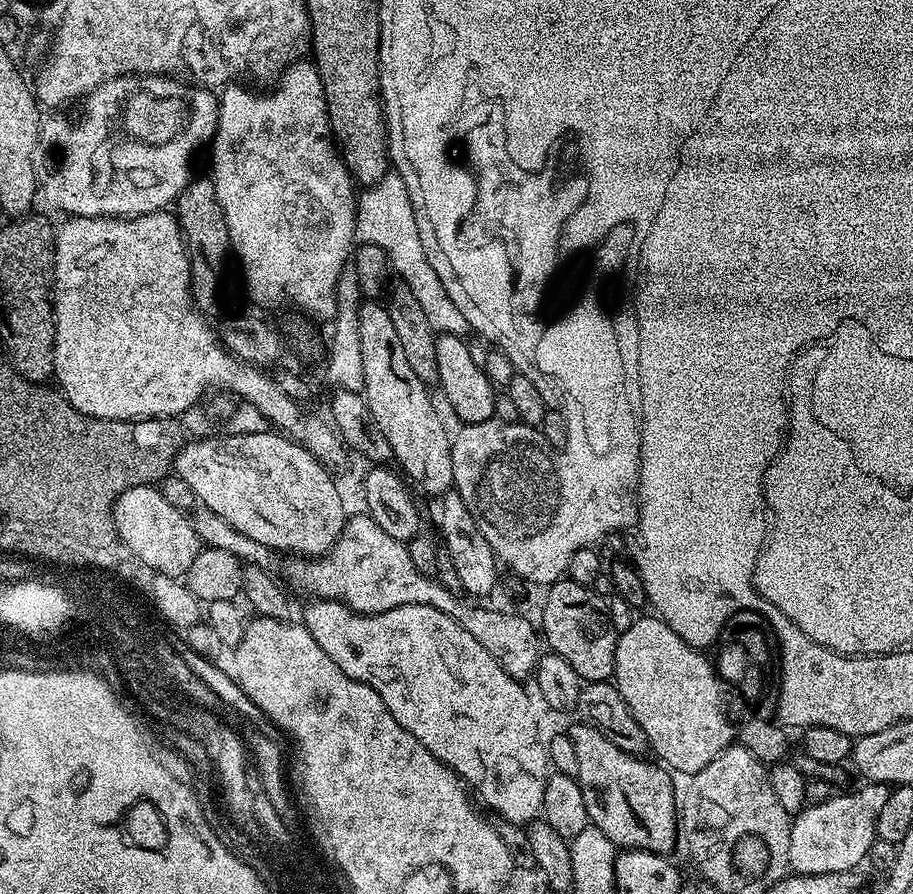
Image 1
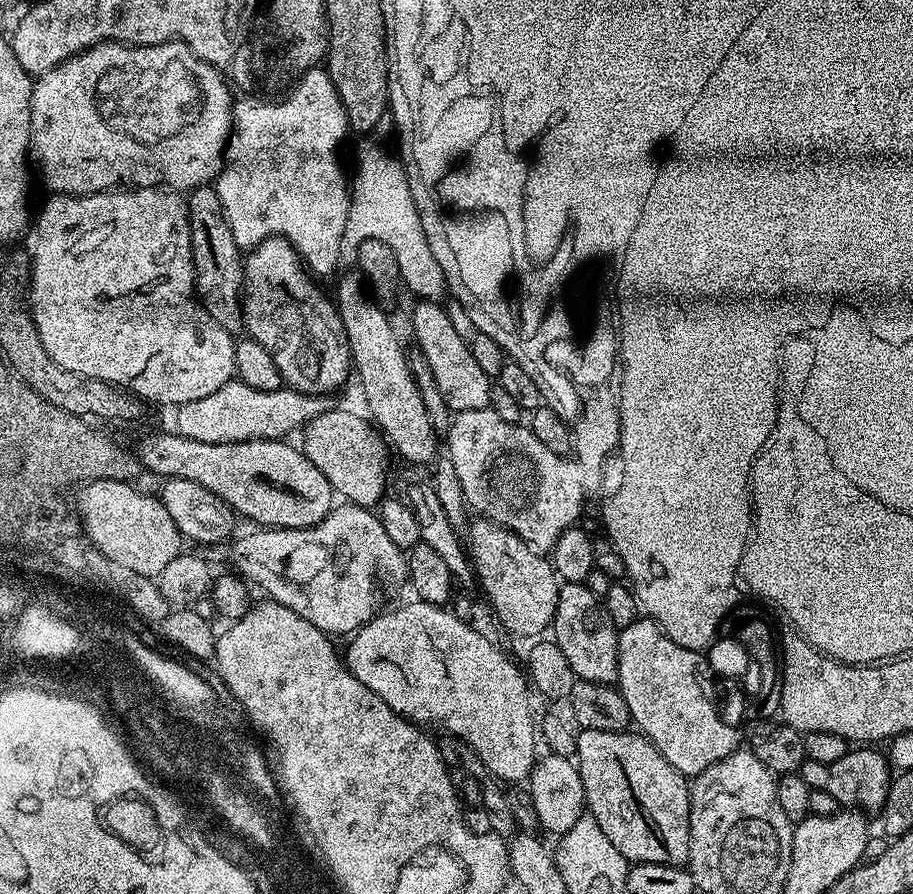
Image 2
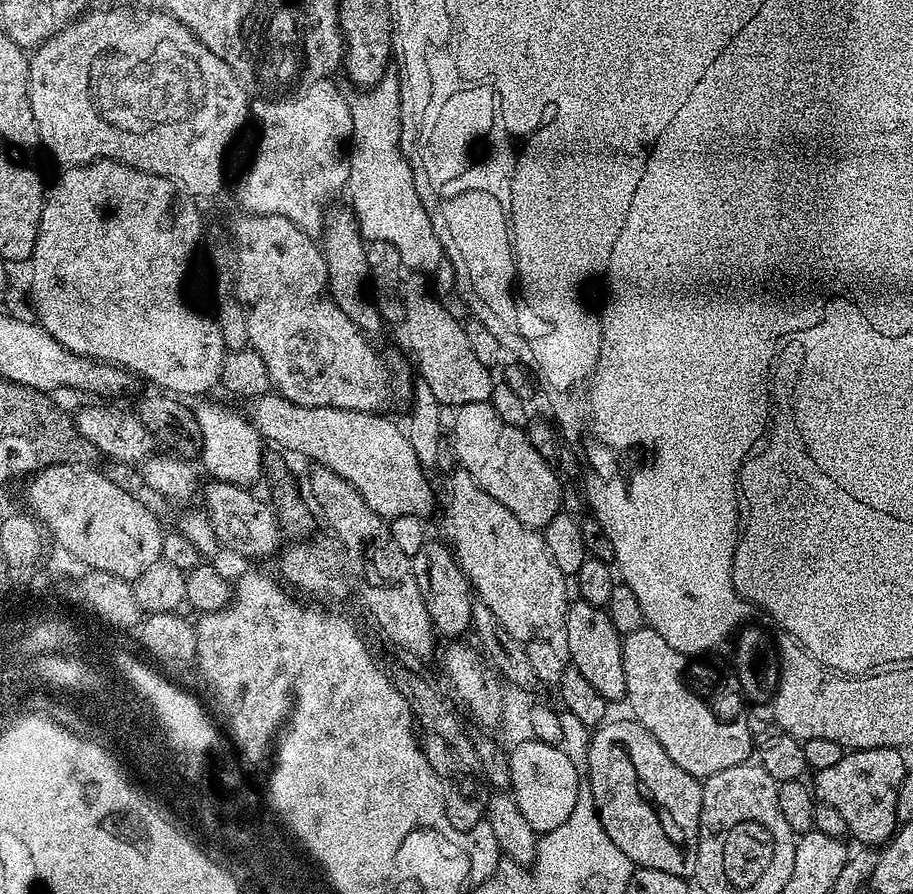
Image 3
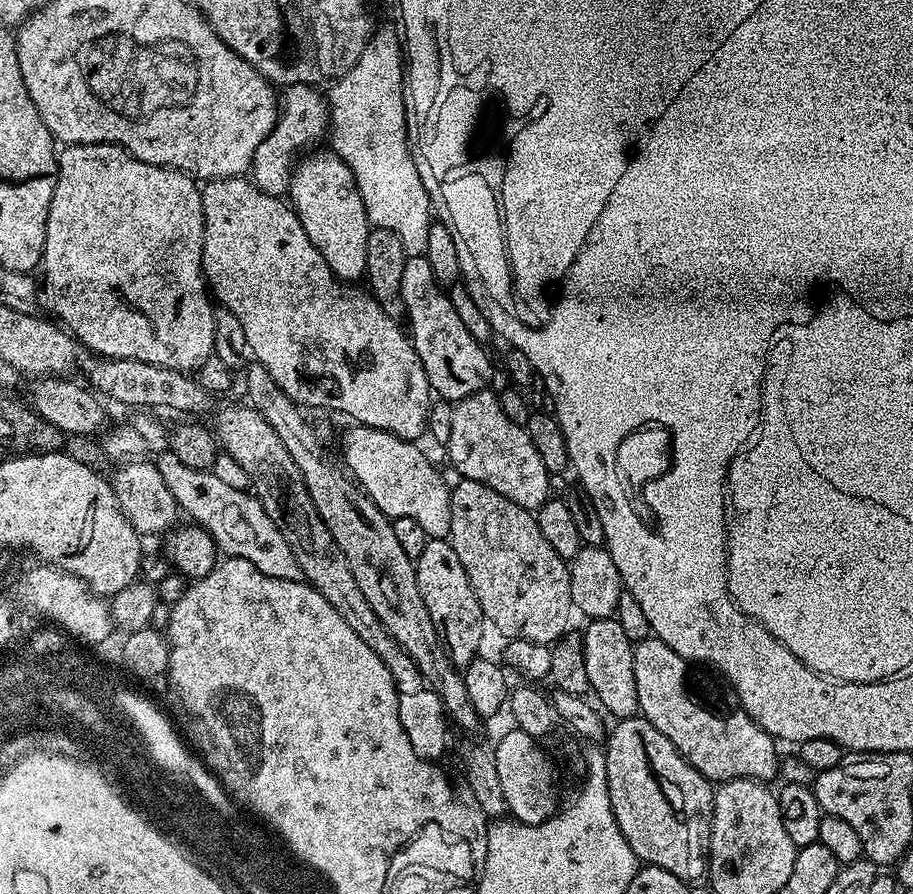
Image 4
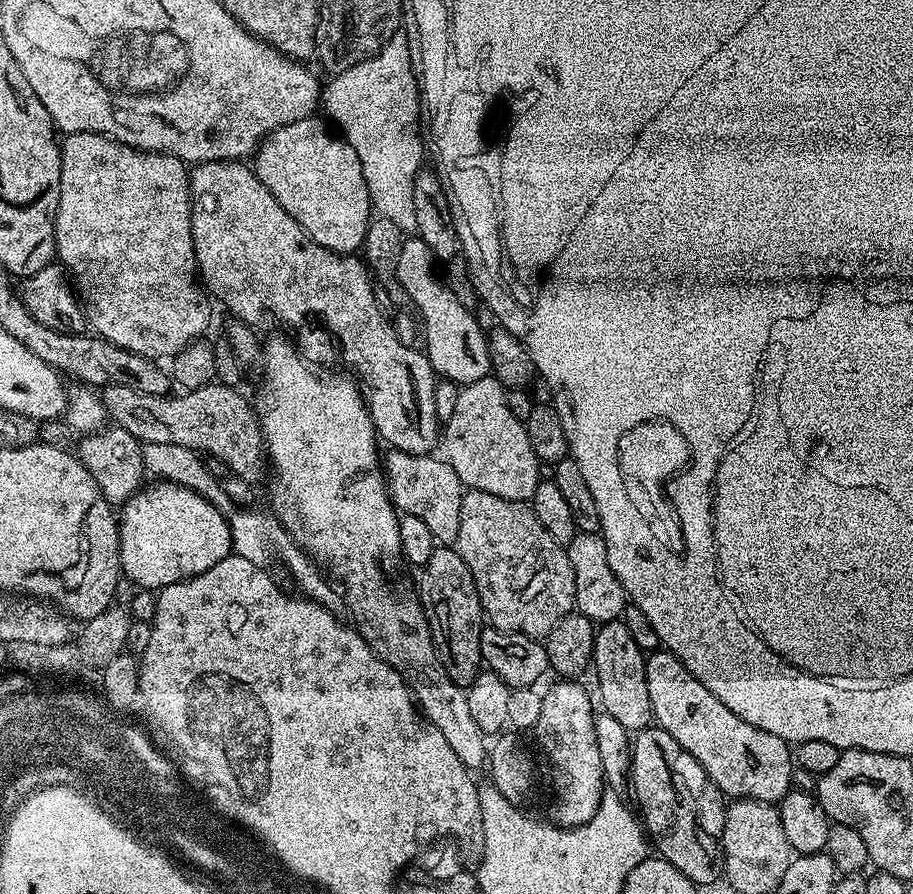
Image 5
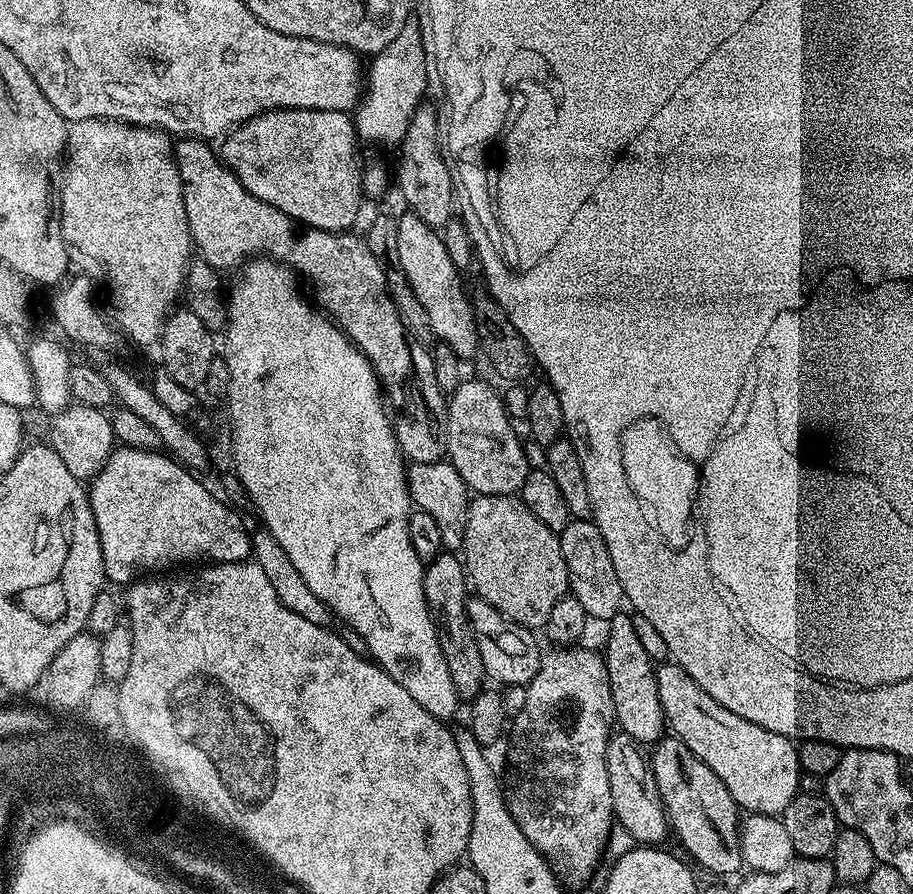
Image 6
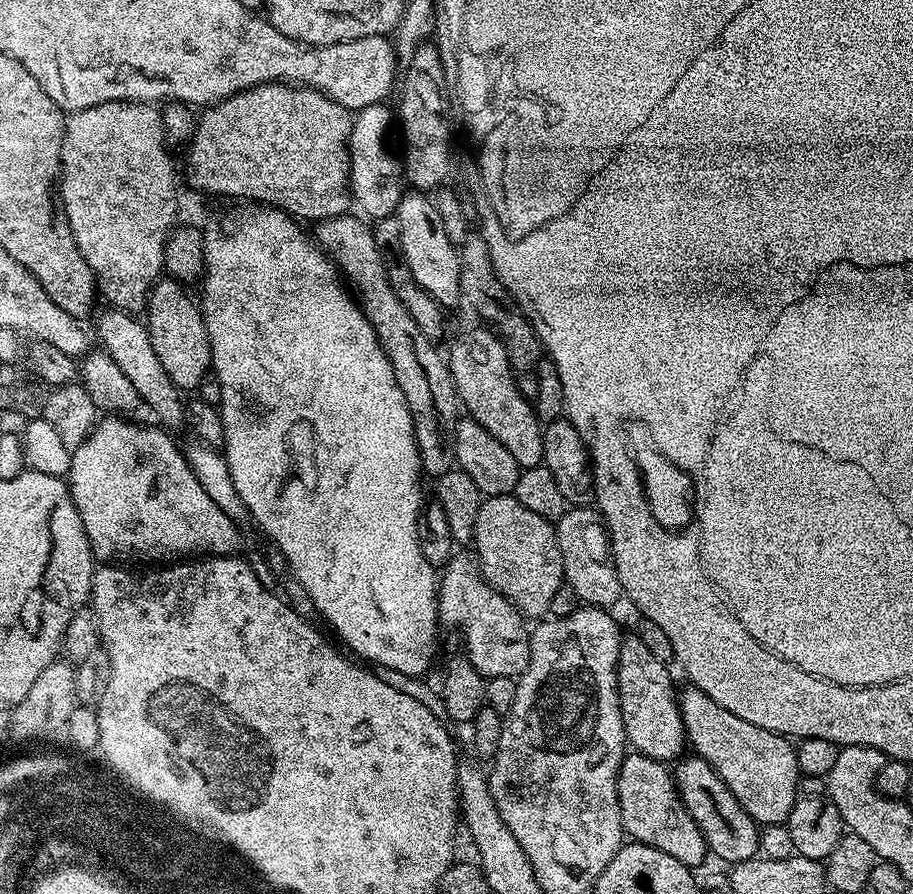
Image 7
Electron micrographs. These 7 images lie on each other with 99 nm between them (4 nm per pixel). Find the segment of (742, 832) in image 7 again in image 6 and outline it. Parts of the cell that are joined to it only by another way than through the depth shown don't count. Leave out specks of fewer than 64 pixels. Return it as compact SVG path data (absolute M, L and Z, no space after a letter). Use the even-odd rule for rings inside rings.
M668 734L656 741L650 752L650 763L658 794L668 815L670 832L680 839L680 844L716 878L728 878L731 872L742 868L740 853L741 809L737 808L730 790L722 786L722 778L706 766L674 735Z

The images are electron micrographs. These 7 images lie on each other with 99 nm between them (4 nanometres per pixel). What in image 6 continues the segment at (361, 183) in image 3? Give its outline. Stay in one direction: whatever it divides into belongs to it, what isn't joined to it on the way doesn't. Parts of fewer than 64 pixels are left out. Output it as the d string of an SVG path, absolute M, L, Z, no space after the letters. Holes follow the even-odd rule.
M419 27L410 28L400 28L394 42L375 53L371 57L372 65L369 68L367 65L366 68L366 87L360 103L354 109L354 123L357 137L364 139L365 136L372 144L399 145L407 134L408 127L412 125L417 108L429 91L423 34ZM371 108L376 117L368 124L368 111Z

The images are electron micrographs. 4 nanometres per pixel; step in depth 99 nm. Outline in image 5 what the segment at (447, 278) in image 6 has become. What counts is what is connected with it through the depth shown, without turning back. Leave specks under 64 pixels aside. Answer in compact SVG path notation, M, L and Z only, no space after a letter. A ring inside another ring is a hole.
M418 238L405 239L404 245L400 247L398 262L396 263L396 277L410 294L412 307L418 313L420 320L424 323L423 351L432 364L432 370L437 377L449 380L455 386L463 386L470 382L489 379L492 363L488 353L488 337L485 329L480 329L476 321L476 312L471 308L462 306L458 298L449 290L447 283L436 273L438 267L430 246Z

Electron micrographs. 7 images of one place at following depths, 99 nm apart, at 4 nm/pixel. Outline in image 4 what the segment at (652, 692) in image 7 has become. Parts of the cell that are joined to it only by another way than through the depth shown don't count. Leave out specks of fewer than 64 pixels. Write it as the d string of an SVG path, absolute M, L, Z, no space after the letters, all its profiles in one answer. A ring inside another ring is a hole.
M615 618L589 619L586 625L588 629L583 630L582 637L591 695L596 695L600 699L599 707L609 717L612 715L612 718L623 718L637 715L640 707L638 685L634 683L633 640L626 638L626 630L622 630L622 626Z

